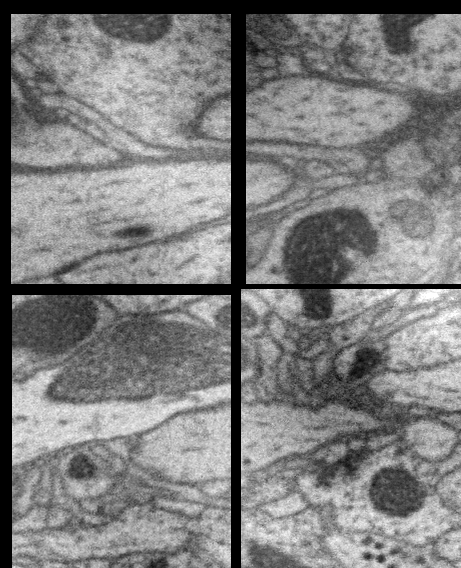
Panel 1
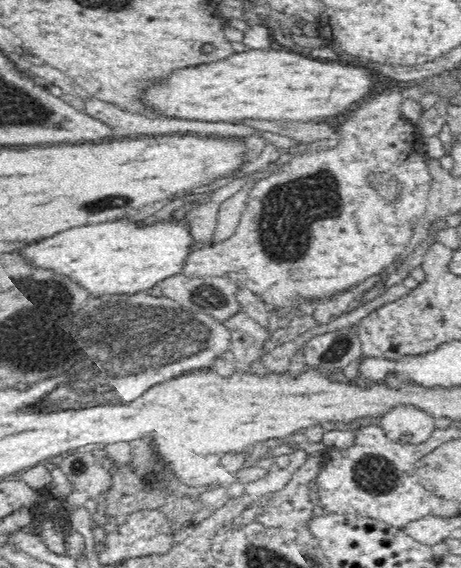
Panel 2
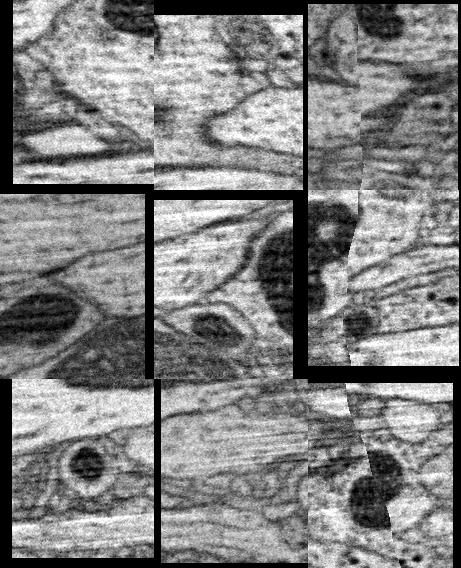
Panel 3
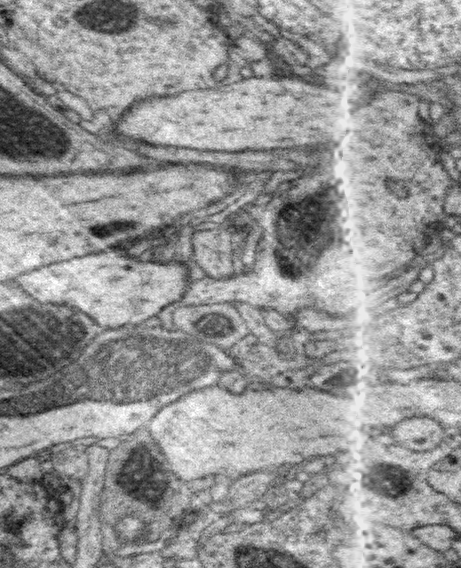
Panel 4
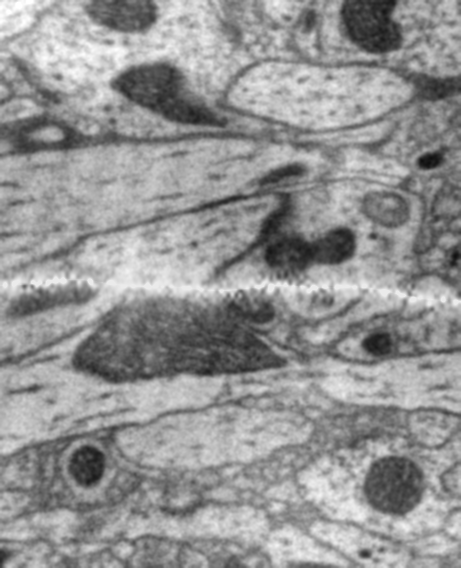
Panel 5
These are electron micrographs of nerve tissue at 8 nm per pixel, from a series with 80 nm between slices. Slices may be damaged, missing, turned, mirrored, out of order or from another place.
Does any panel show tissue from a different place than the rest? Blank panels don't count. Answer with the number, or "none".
none

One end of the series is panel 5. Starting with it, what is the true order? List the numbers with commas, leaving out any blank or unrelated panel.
5, 3, 1, 2, 4

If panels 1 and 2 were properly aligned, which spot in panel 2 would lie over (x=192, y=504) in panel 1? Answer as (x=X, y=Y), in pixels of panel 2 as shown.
(x=193, y=508)

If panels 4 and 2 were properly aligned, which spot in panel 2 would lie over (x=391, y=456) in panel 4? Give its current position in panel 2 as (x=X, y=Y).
(x=380, y=453)

